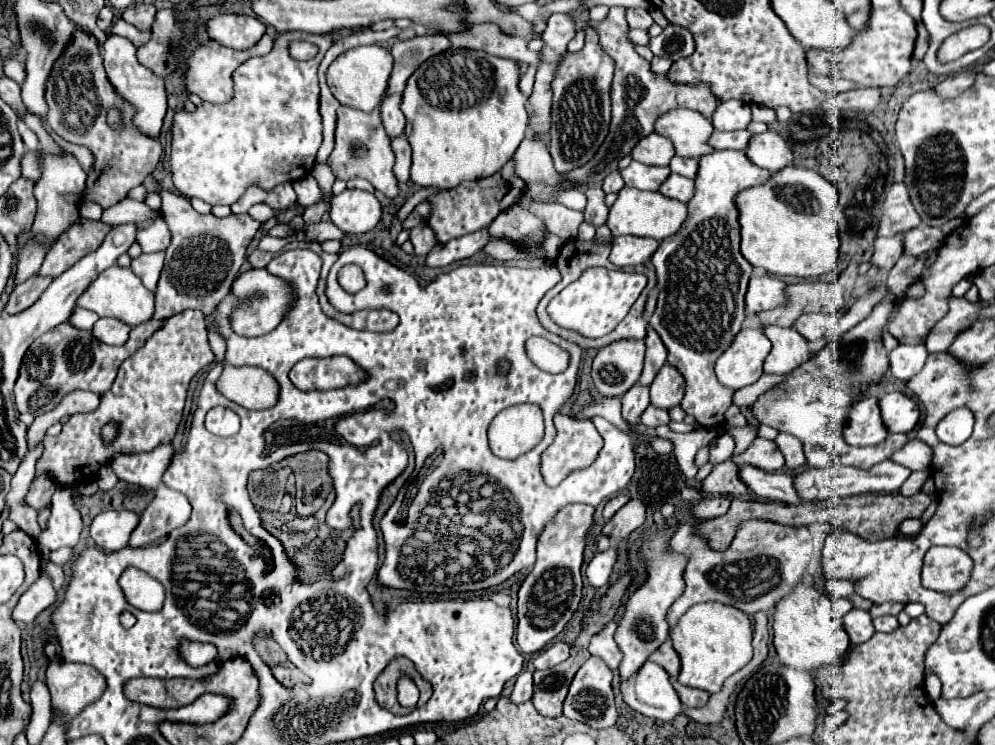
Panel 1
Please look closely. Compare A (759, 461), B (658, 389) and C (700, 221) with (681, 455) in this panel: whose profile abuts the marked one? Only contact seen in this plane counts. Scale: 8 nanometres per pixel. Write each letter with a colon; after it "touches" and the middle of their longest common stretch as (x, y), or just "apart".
A: apart
B: apart
C: touches (710, 427)

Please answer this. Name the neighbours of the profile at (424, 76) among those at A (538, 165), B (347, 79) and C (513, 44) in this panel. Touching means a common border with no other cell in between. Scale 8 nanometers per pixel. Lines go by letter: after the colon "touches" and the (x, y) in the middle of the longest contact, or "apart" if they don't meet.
A: touches (519, 145)
B: apart
C: touches (488, 52)

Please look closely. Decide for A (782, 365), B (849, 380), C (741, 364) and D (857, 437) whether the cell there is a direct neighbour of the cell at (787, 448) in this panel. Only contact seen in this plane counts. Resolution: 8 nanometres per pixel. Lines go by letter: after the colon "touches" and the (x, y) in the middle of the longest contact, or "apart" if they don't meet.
A: apart
B: touches (800, 441)
C: apart
D: apart

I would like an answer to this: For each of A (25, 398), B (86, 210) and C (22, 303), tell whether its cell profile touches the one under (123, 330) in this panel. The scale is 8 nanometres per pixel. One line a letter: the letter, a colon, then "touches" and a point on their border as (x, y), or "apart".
A: touches (111, 344)
B: apart
C: apart

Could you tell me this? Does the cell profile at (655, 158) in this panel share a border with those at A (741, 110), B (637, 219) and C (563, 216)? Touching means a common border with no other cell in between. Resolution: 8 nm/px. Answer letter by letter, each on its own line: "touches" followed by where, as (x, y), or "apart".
A: apart
B: apart
C: apart

